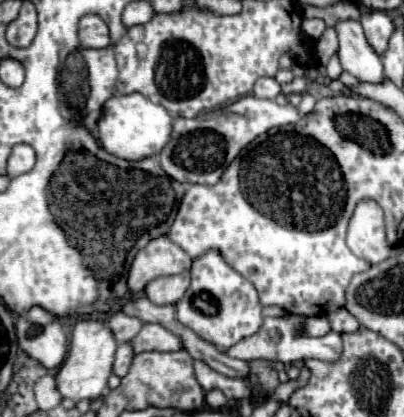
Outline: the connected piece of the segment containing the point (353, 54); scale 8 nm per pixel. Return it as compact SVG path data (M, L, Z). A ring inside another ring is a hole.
M345 20L335 26L339 34L339 62L345 72L353 74L361 82L381 84L387 80L381 56L367 42L359 22Z

